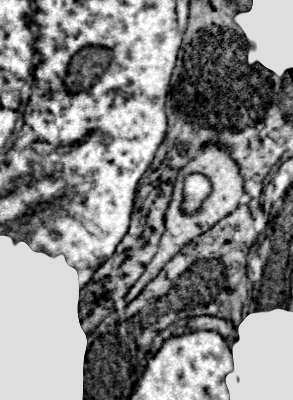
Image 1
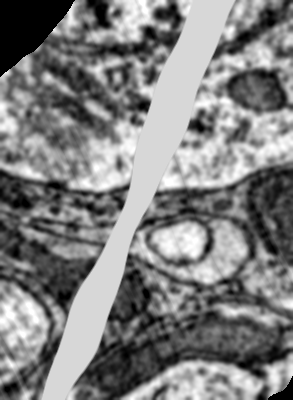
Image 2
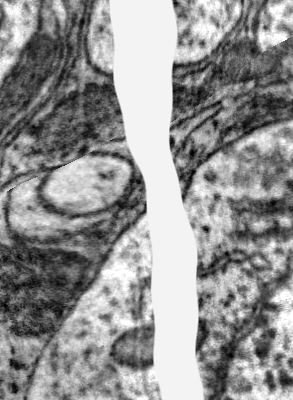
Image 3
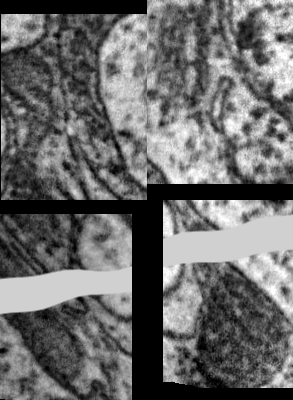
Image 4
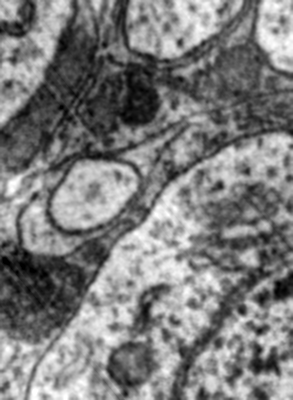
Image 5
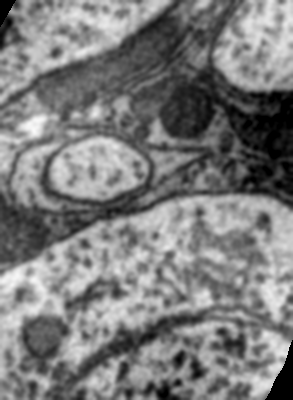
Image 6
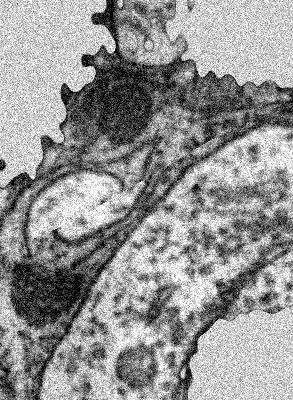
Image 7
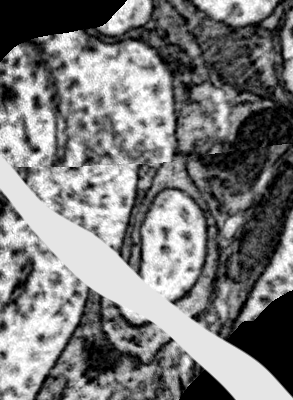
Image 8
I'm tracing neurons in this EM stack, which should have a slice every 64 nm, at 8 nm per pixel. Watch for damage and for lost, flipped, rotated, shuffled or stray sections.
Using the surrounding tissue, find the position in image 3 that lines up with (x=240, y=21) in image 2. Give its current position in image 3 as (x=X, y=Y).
(x=243, y=376)

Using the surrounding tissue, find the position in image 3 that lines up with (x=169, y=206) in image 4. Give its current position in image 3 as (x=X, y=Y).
(x=116, y=206)

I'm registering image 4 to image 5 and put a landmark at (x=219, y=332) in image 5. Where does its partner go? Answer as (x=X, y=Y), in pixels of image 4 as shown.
(x=284, y=107)

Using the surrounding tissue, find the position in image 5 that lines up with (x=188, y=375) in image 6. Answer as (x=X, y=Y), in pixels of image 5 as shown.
(x=270, y=331)

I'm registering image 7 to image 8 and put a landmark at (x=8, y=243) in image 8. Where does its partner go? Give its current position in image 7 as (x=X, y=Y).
(x=192, y=303)

